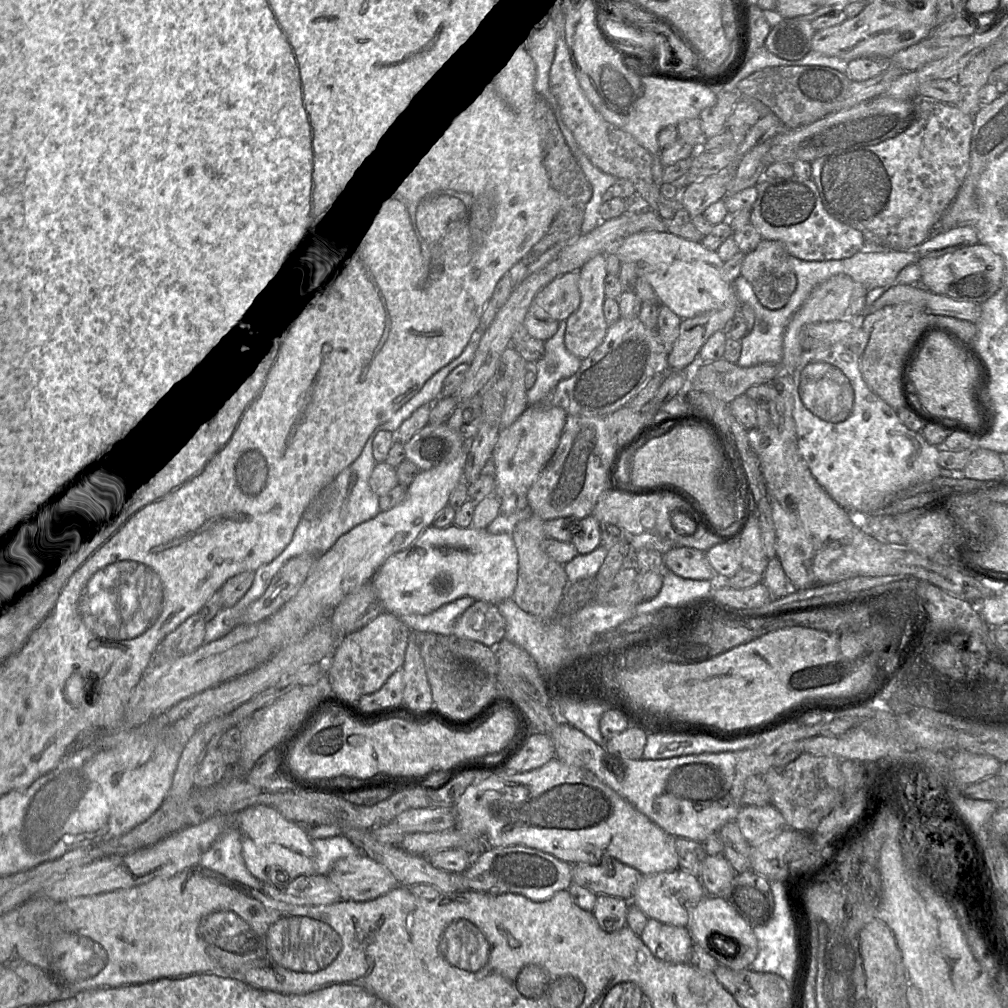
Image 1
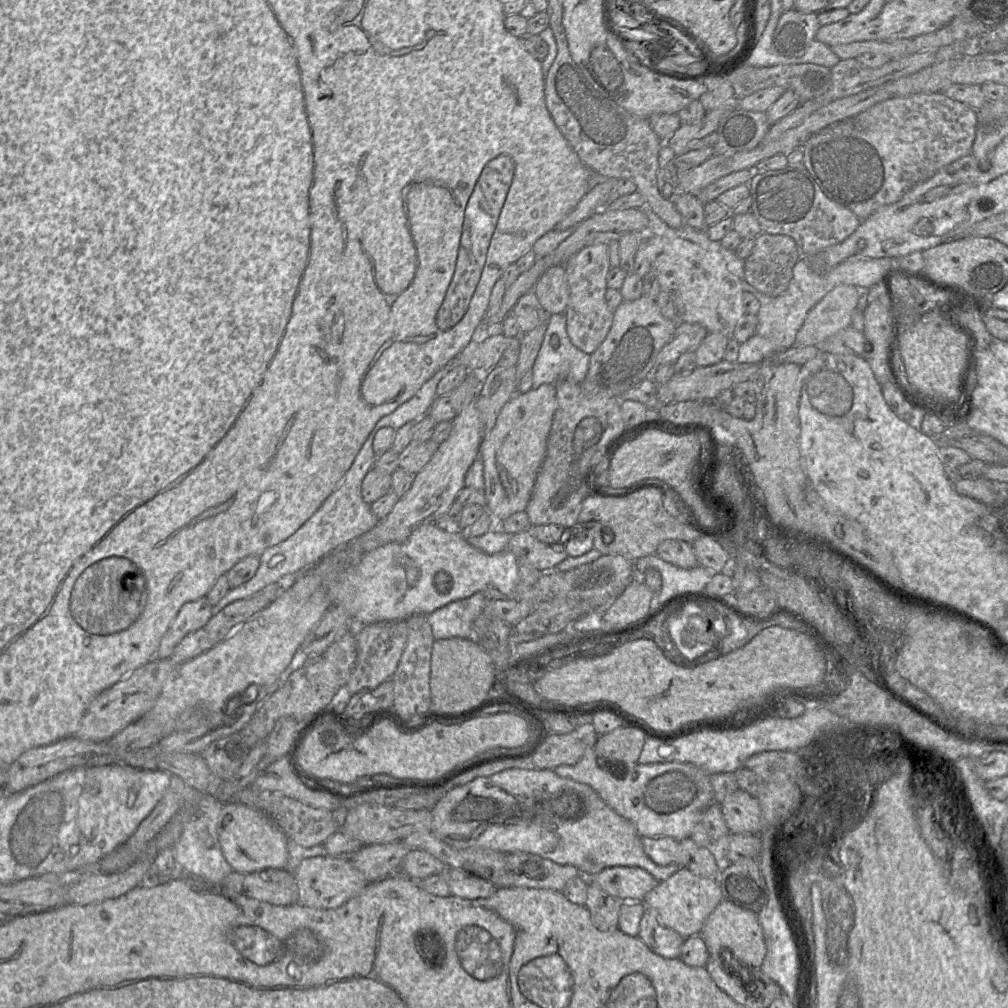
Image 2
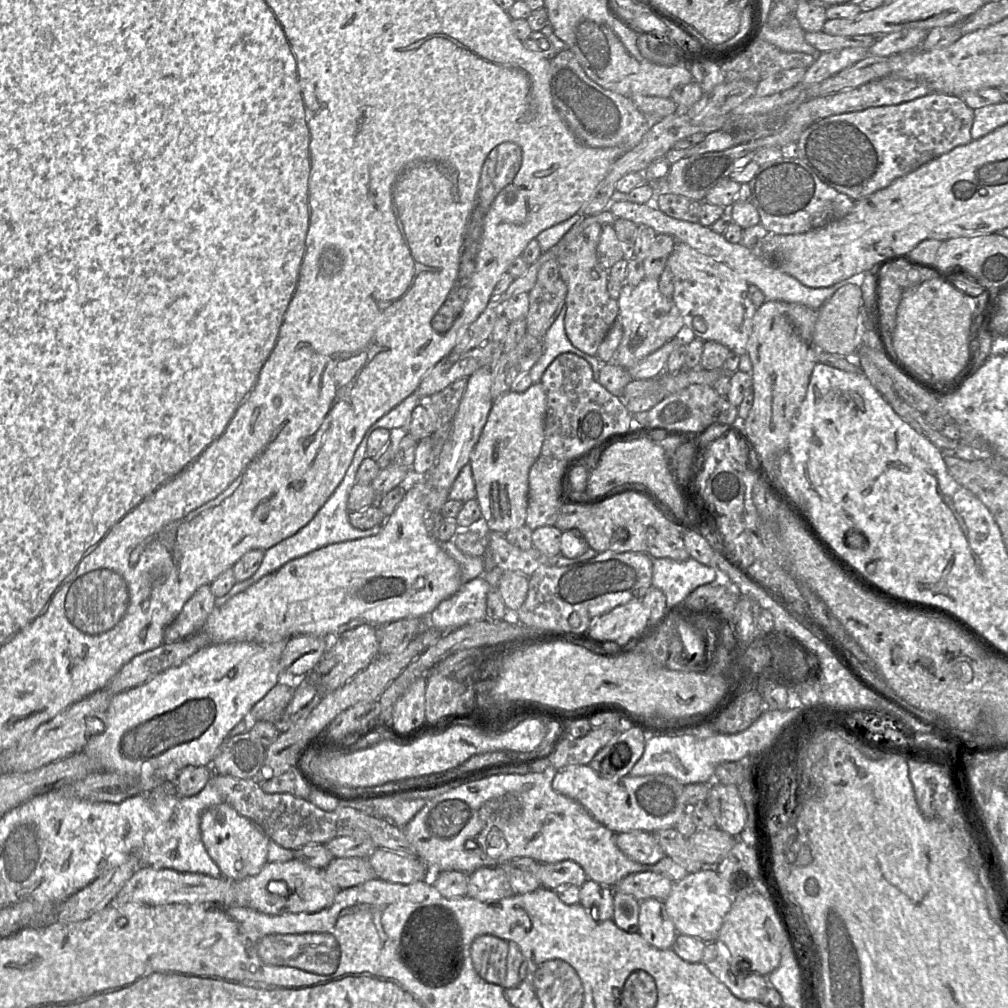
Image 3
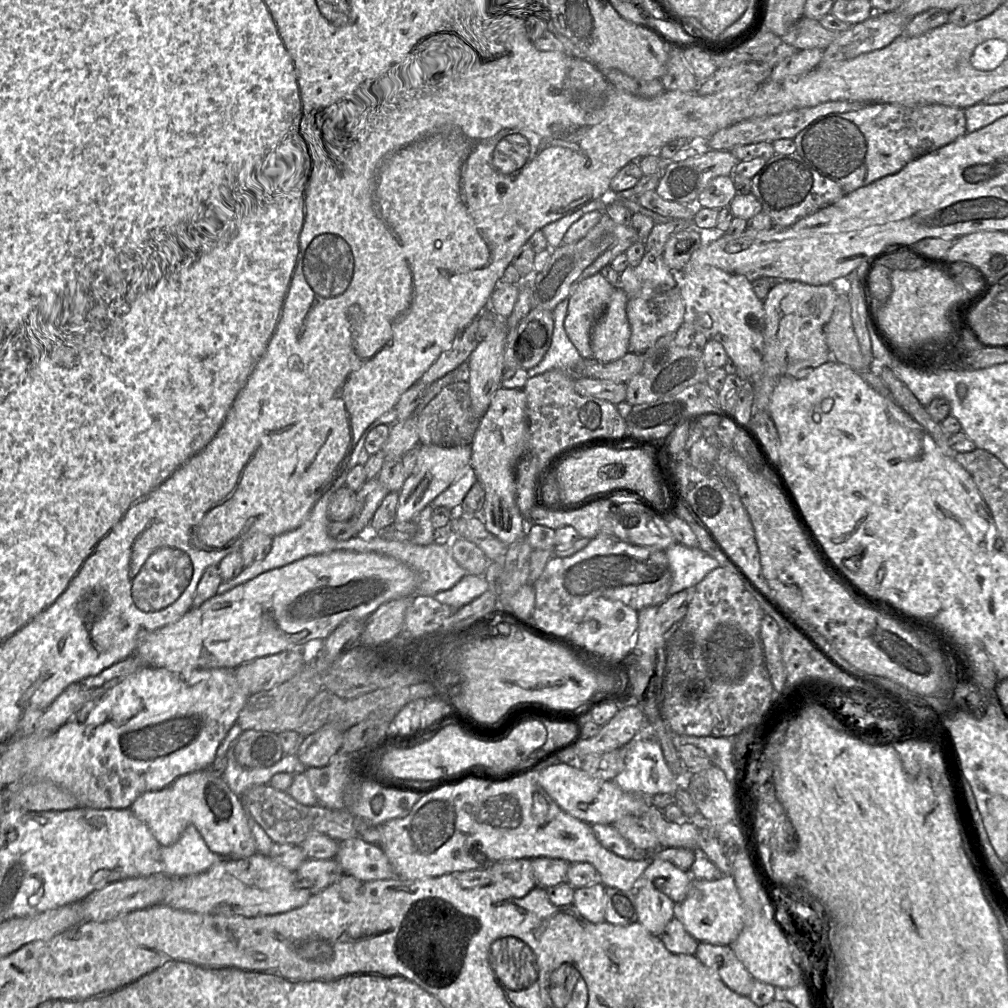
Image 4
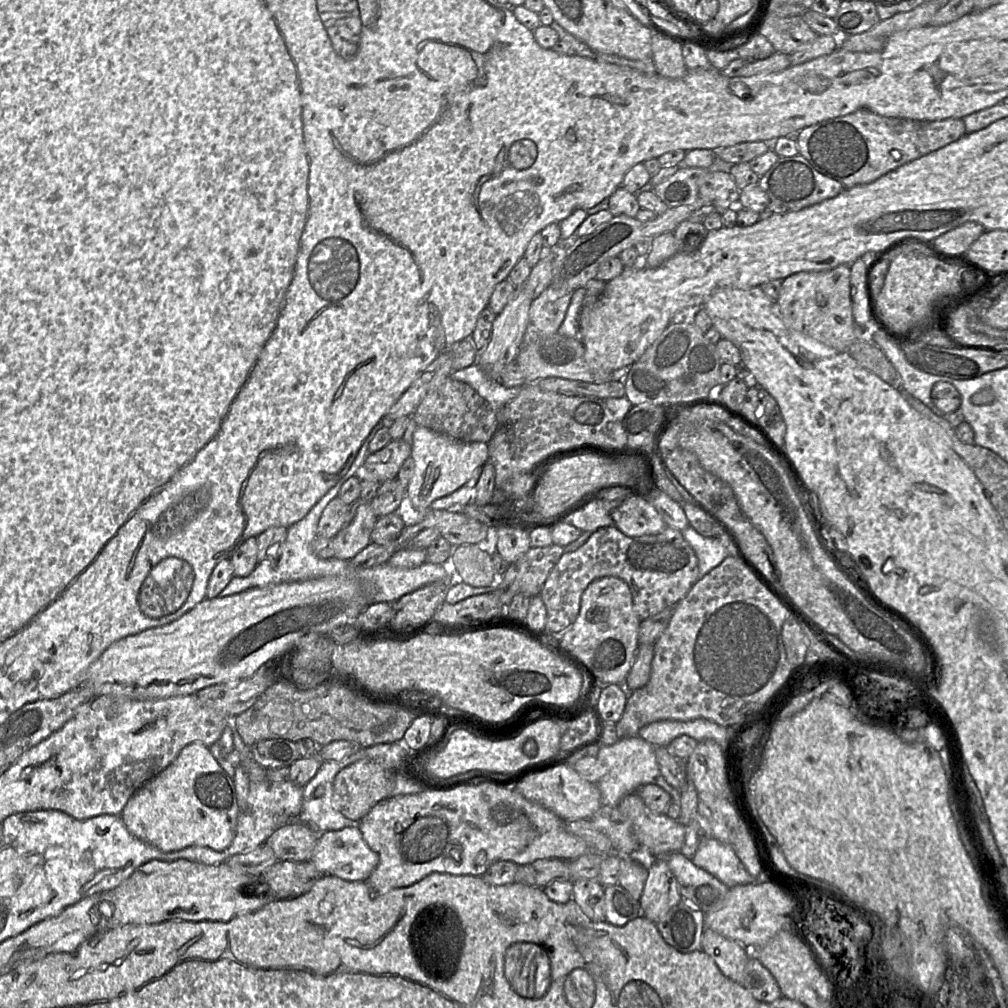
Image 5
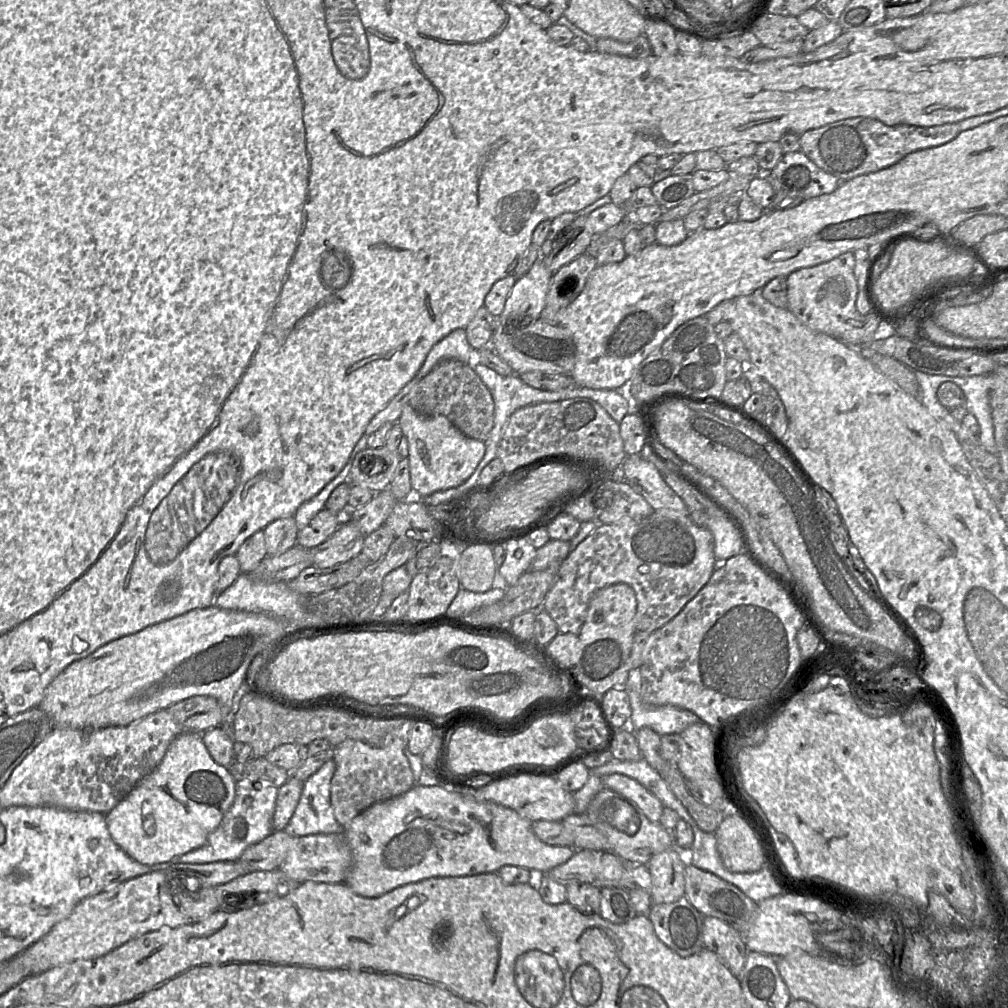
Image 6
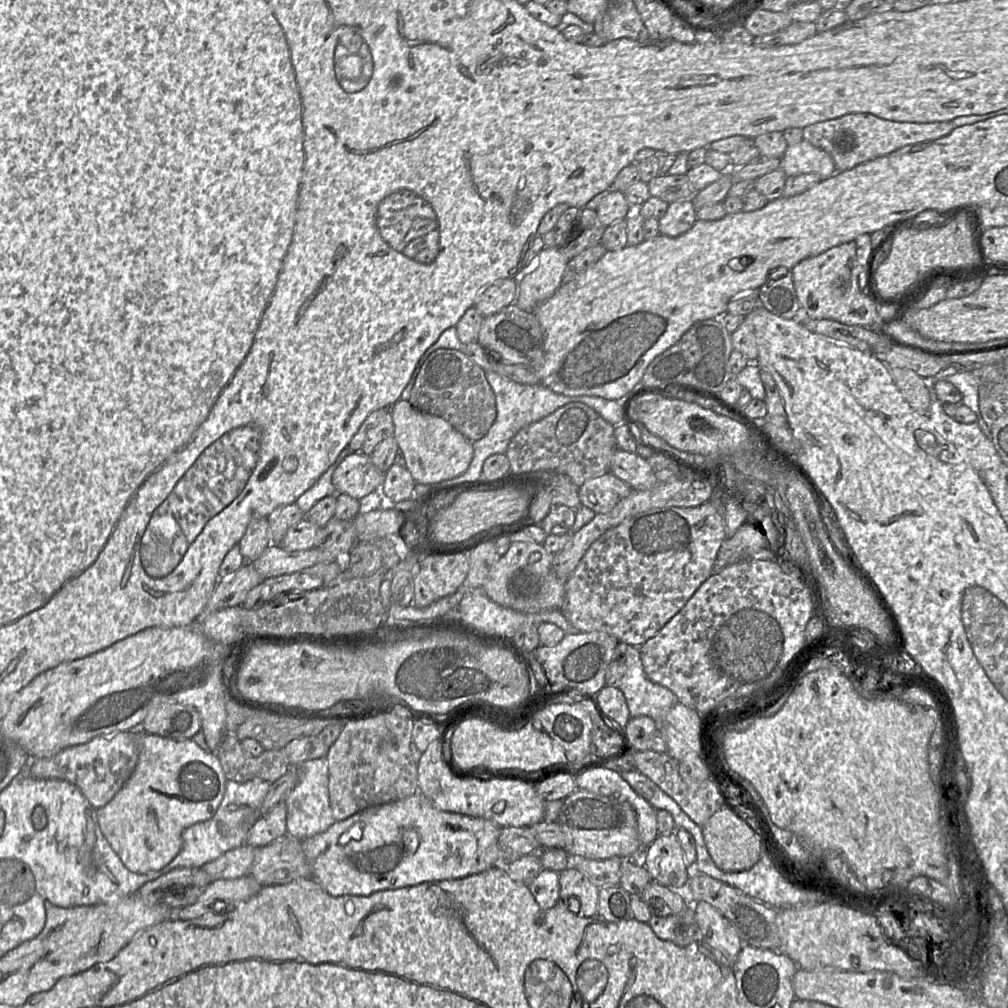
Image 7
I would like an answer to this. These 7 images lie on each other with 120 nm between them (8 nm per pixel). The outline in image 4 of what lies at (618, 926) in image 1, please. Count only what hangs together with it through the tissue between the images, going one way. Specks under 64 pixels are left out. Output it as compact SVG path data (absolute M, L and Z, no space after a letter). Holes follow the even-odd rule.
M599 883L574 890L573 906L591 923L605 921L605 889Z

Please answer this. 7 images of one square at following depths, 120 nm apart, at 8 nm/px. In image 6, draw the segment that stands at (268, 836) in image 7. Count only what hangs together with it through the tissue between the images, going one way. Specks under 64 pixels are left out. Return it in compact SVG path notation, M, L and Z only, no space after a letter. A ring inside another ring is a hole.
M290 777L287 783L278 788L272 820L273 831L284 831L286 829L299 802L304 782Z

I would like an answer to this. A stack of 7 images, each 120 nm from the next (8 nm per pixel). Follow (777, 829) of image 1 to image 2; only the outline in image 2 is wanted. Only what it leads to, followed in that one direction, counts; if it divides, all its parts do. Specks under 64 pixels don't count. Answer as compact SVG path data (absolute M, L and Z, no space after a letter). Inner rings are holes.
M737 789L729 794L720 807L731 833L762 834L762 813L758 800Z

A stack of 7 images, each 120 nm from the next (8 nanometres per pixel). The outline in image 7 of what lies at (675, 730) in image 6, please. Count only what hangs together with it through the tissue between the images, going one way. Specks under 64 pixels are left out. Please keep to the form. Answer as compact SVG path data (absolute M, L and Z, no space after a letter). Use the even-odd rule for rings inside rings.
M625 644L626 671L615 686L626 699L630 718L649 716L658 719L678 703L678 698L668 688L652 682L646 675L639 647Z

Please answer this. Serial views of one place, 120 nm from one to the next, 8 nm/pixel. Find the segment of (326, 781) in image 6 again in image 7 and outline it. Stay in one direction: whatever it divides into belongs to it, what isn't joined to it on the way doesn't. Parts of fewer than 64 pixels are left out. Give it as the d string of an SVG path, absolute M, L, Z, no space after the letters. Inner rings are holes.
M321 757L290 768L296 769L298 783L284 801L287 808L286 833L304 840L326 831L335 822L329 802L328 761Z

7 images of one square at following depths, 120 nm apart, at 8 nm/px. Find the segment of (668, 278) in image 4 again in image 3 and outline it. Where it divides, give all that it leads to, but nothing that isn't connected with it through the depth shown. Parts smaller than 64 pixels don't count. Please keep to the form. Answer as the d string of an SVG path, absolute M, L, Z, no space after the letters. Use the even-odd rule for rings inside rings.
M644 278L638 285L623 283L618 298L617 319L623 328L621 342L613 362L628 369L655 352L678 333L684 332L683 318L673 300L666 298L659 290L659 280Z

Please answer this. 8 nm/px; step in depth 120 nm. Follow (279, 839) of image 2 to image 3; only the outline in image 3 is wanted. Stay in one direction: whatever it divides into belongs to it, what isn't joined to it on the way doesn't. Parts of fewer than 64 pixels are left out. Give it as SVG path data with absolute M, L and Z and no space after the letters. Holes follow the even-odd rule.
M225 801L203 811L200 831L207 852L219 866L221 876L229 881L239 881L256 875L268 862L269 837L254 822L239 814Z

